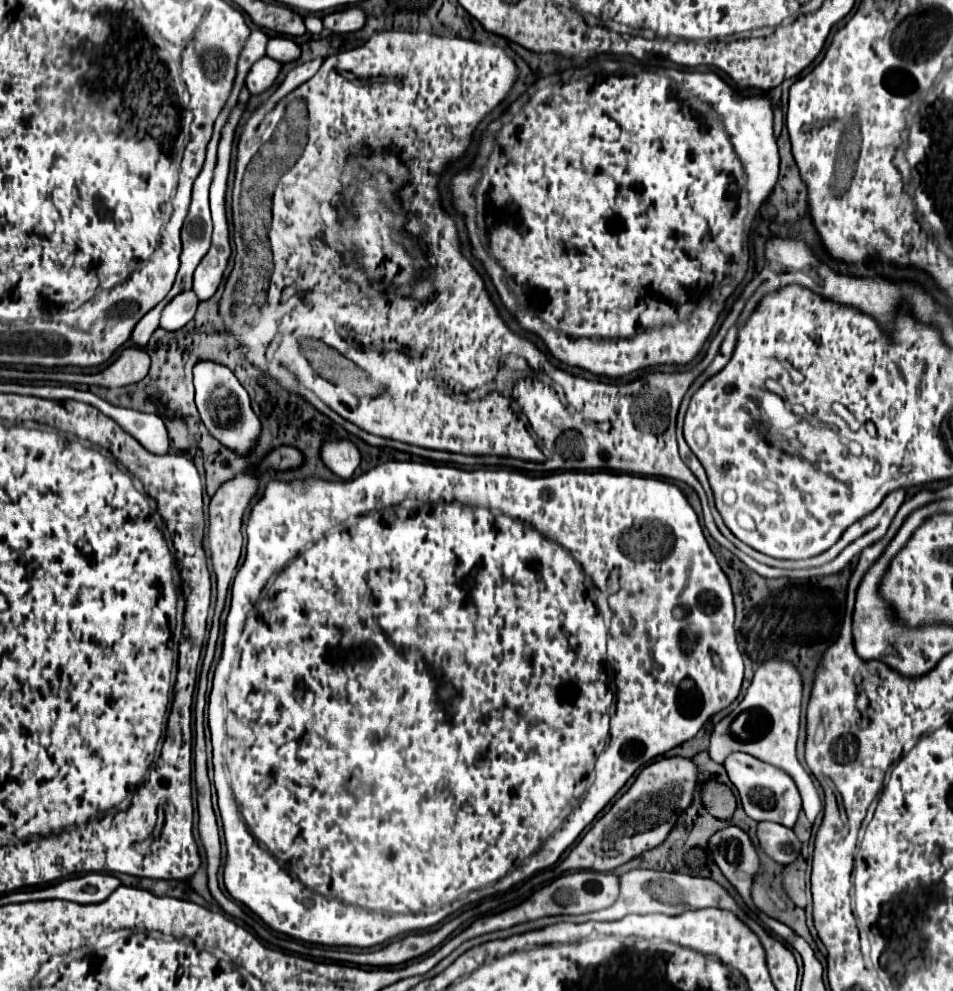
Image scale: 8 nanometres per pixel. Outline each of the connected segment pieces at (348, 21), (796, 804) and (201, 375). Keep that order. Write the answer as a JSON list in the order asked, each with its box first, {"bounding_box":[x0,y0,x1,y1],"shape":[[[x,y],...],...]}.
[{"bounding_box":[323,7,367,33],"shape":[[[347,7],[323,17],[325,29],[333,33],[353,33],[365,25],[367,13],[361,7]]]},{"bounding_box":[725,753,801,827],"shape":[[[733,753],[725,759],[725,769],[731,783],[737,787],[745,813],[755,821],[773,821],[793,827],[801,811],[801,797],[795,781],[779,767],[763,763],[747,753]]]},{"bounding_box":[193,361,259,453],"shape":[[[199,361],[193,367],[193,383],[195,383],[195,403],[209,433],[213,433],[213,437],[217,437],[225,447],[237,449],[237,453],[245,453],[245,449],[249,449],[249,445],[257,441],[259,421],[251,409],[247,391],[237,381],[233,371],[215,361]]]}]

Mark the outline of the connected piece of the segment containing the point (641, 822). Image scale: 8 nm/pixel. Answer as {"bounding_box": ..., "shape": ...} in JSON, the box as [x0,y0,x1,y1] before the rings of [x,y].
{"bounding_box":[557,757,699,873],"shape":[[[663,757],[651,765],[647,765],[635,779],[635,783],[629,787],[625,795],[621,795],[613,807],[585,833],[585,837],[569,851],[569,855],[557,865],[559,873],[571,871],[571,869],[591,869],[591,871],[613,871],[615,867],[631,861],[633,857],[643,855],[645,851],[661,845],[671,829],[677,825],[677,813],[683,813],[695,797],[699,785],[699,767],[693,763],[693,759],[687,757]]]}

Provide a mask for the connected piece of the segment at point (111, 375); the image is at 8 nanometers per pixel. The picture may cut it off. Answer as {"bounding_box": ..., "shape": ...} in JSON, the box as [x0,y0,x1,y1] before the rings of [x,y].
{"bounding_box":[55,347,149,387],"shape":[[[127,347],[121,351],[117,361],[113,361],[107,369],[85,375],[85,373],[63,373],[59,371],[55,377],[59,383],[83,383],[83,385],[103,385],[103,387],[123,387],[141,381],[149,371],[149,355],[141,347]]]}

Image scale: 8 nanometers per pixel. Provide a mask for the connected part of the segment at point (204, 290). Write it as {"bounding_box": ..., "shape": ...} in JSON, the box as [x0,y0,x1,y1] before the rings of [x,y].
{"bounding_box":[193,105,245,301],"shape":[[[237,105],[227,121],[227,125],[223,127],[223,135],[221,135],[221,143],[219,143],[219,157],[217,157],[217,169],[215,169],[215,177],[211,183],[211,218],[213,223],[213,232],[211,239],[211,249],[209,253],[201,259],[199,267],[195,269],[195,277],[193,277],[193,291],[197,293],[197,297],[201,301],[207,301],[215,295],[217,287],[221,285],[223,273],[227,269],[229,257],[231,257],[231,245],[229,245],[229,223],[227,223],[227,215],[225,215],[225,191],[227,191],[227,177],[229,177],[229,163],[231,163],[231,145],[233,145],[233,135],[235,129],[239,125],[239,119],[245,111],[245,105]]]}

